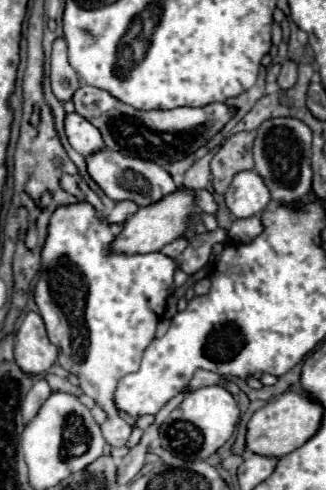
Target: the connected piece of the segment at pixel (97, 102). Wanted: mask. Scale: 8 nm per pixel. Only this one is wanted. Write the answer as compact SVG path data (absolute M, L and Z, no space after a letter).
M81 83L73 95L73 105L79 115L83 115L89 123L93 123L105 141L107 149L119 151L129 157L149 159L159 165L169 161L183 159L191 155L197 147L207 143L223 125L233 117L233 109L221 103L213 103L207 107L177 107L167 111L139 111L133 109L103 89Z

